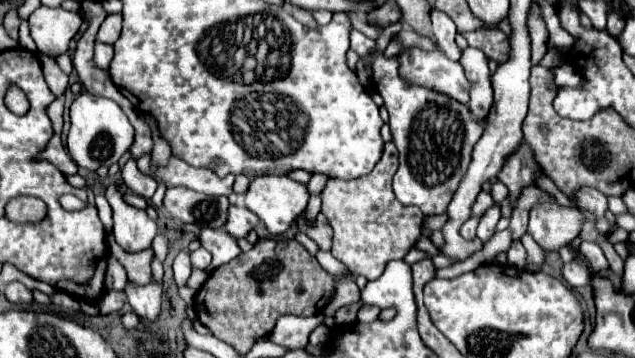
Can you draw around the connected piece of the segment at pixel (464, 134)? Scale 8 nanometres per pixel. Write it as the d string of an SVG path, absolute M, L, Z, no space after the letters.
M354 28L350 34L350 49L361 58L371 58L373 88L381 94L389 112L393 142L399 150L399 170L393 178L393 192L397 200L419 206L425 216L443 214L453 198L453 192L467 174L473 146L485 132L487 122L473 118L467 104L401 78L399 56L385 58L383 52L377 52L373 39Z

